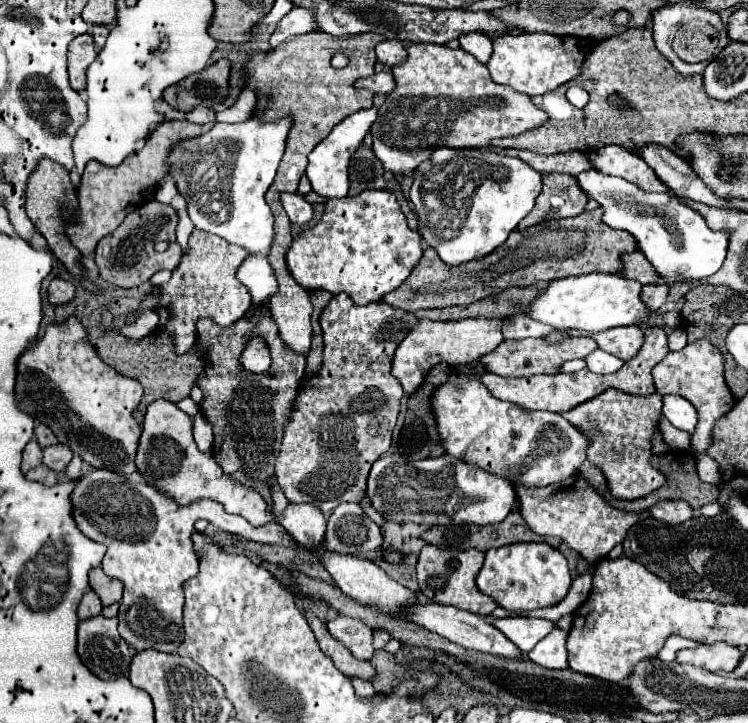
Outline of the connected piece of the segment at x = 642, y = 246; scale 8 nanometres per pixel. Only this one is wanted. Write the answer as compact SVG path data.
M595 169L577 175L579 187L593 199L599 201L603 209L603 223L613 229L629 231L639 245L639 251L651 261L655 271L659 271L665 283L673 281L695 281L713 275L725 259L727 253L727 233L715 233L707 227L705 219L679 203L667 193L645 193L625 179L603 175Z

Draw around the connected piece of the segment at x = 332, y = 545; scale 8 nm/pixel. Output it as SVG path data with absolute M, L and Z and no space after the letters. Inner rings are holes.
M341 503L327 521L323 549L343 555L365 555L381 547L381 529L365 515L359 503Z

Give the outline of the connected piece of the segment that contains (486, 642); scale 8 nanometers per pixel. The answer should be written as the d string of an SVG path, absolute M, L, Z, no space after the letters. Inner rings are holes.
M423 601L419 603L417 607L409 609L409 615L407 615L413 623L465 647L465 649L475 649L475 651L481 651L481 653L491 653L491 655L499 655L499 657L509 657L509 659L521 659L523 653L519 651L519 647L515 647L515 643L511 643L499 629L495 629L493 625L489 625L481 615L473 615L473 613L467 613L467 611L461 611L461 609L455 609L455 607L443 607L443 605L437 605L437 603L431 603L431 601Z

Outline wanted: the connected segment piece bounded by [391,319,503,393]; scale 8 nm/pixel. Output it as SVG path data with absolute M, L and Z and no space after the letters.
M421 319L417 327L409 331L409 335L399 343L395 357L393 357L393 369L391 373L401 381L403 389L407 393L415 391L419 383L423 381L423 375L437 365L437 363L449 363L449 365L469 365L479 361L479 357L491 353L501 341L501 319L463 319L463 321L429 321Z

